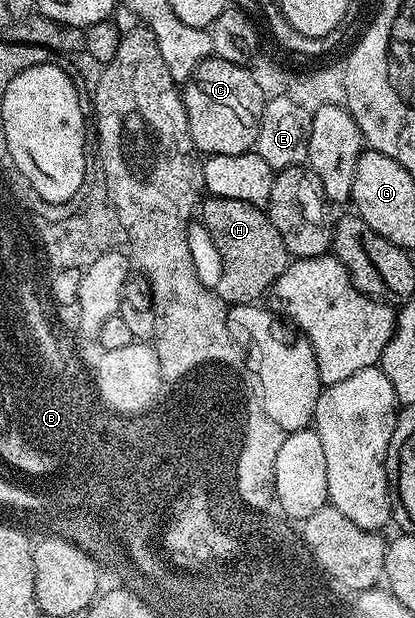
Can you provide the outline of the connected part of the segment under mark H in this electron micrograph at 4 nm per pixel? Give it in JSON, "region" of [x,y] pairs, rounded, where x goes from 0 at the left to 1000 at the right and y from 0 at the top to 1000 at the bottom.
{"region":[[[494,317],[477,333],[477,358],[506,377],[516,400],[525,403],[535,422],[535,451],[518,466],[533,489],[552,495],[624,489],[624,481],[648,472],[663,458],[689,439],[699,427],[699,411],[689,393],[680,393],[680,380],[670,380],[670,367],[651,361],[643,343],[624,332],[583,328],[583,322],[545,322],[542,319]]]}

